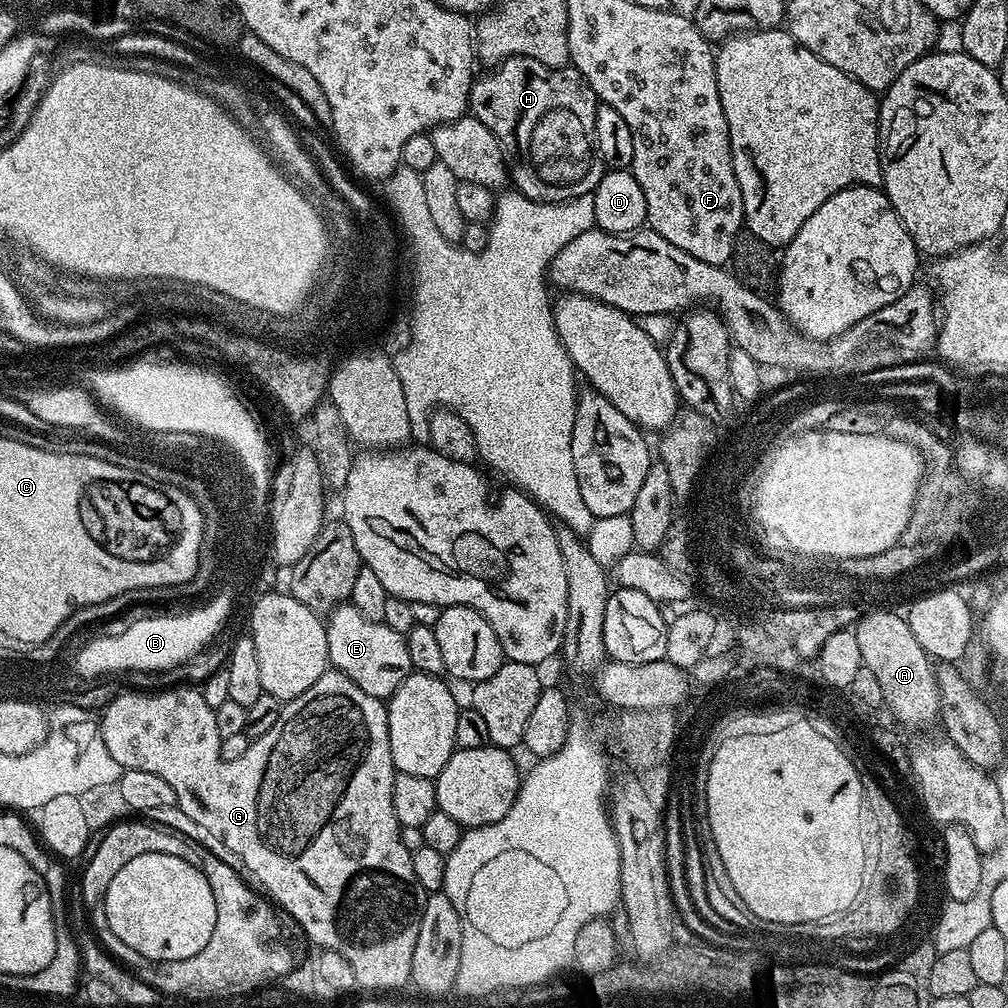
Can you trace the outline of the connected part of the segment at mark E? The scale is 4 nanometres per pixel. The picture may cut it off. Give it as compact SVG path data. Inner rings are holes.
M351 602L333 608L326 620L328 629L328 658L331 667L346 674L366 694L390 698L408 673L413 671L410 650L405 636L378 620L366 618Z

